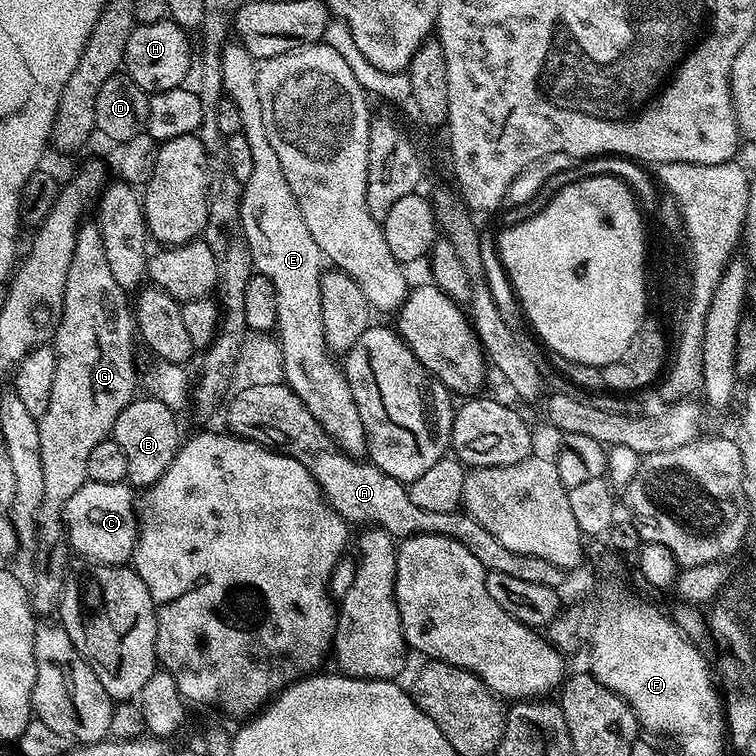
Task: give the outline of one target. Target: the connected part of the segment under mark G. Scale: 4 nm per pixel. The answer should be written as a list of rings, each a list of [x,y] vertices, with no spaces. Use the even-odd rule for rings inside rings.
[[[96,222],[81,223],[76,232],[74,258],[70,262],[70,274],[66,274],[66,294],[62,306],[62,318],[54,333],[56,349],[56,369],[54,386],[50,386],[50,406],[46,414],[39,416],[40,441],[42,442],[42,478],[46,482],[44,501],[40,511],[40,531],[38,540],[48,548],[63,541],[66,529],[62,519],[66,502],[74,498],[76,491],[88,480],[87,459],[94,446],[112,435],[118,414],[137,395],[136,364],[132,361],[132,334],[134,338],[134,312],[130,307],[130,296],[114,278],[110,263],[103,249],[100,226]]]

